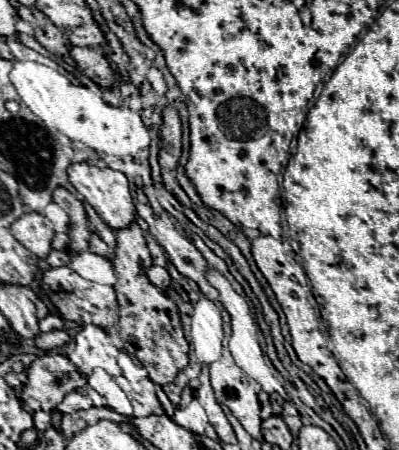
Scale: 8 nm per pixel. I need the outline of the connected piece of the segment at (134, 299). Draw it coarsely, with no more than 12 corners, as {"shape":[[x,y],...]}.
{"shape":[[118,229],[120,339],[154,383],[188,365],[178,307],[146,279],[144,231]]}

